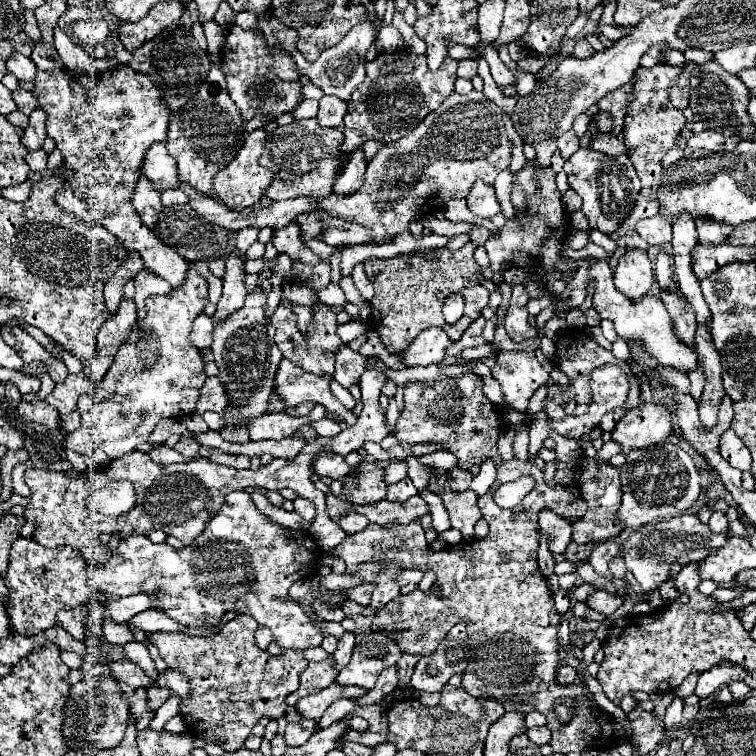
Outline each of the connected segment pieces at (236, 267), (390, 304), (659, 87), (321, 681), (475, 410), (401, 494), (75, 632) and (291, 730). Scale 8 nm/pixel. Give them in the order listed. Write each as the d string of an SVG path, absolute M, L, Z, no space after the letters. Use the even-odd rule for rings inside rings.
M235 251L225 259L225 263L227 263L227 273L223 277L223 295L221 295L221 299L217 303L217 311L213 315L215 321L223 321L231 313L239 311L239 307L243 307L243 301L247 295L247 289L243 283L243 277L245 277L243 257L239 257Z
M469 241L457 251L437 249L415 255L397 255L391 259L371 257L363 263L367 277L373 277L373 285L375 285L375 297L371 299L373 329L379 333L389 353L399 353L407 349L423 329L433 325L441 325L451 341L459 341L463 331L475 319L481 317L481 309L489 303L489 291L483 285L485 283L483 267L473 257L475 249L477 245ZM451 293L463 295L465 315L455 325L445 325L441 317L441 307ZM397 309L407 311L407 321L395 321Z
M659 63L651 69L643 69L639 67L635 77L635 101L631 103L631 109L625 117L625 127L623 127L623 135L625 135L625 145L631 145L631 163L637 169L637 175L643 183L643 189L635 201L635 207L631 209L627 221L623 221L623 225L609 235L609 239L617 241L621 235L625 235L629 229L635 229L637 221L645 219L645 217L655 217L659 211L659 205L655 205L655 197L657 197L657 187L661 181L661 159L665 157L665 153L675 145L675 137L679 135L679 131L685 127L685 115L683 111L675 109L669 101L669 87L679 79L681 67L671 67L665 63Z
M331 657L321 661L321 663L309 663L307 669L301 673L301 685L299 689L289 697L289 703L297 703L297 699L309 695L309 693L317 693L319 689L325 689L327 685L331 685L337 677L337 671L331 663Z
M463 373L451 379L427 387L425 383L405 383L403 409L393 427L397 441L407 445L439 445L445 451L451 451L457 457L457 467L469 471L473 465L481 465L487 459L493 459L495 465L501 463L497 451L497 439L503 433L503 417L487 401L481 391L481 381L473 373Z
M405 477L403 481L399 481L399 483L395 483L395 485L389 485L385 499L387 499L387 501L399 501L399 503L403 503L403 501L407 501L407 499L413 497L413 495L417 495L417 489L415 489L415 485L411 483L411 479Z
M81 605L81 607L73 607L69 611L63 611L57 615L61 627L77 641L83 641L85 639L85 633L83 633L83 613L79 613L79 609L87 609L87 605Z
M287 707L287 731L285 731L285 741L289 747L297 747L297 745L303 745L313 733L315 733L315 727L317 723L313 719L305 719L297 707Z

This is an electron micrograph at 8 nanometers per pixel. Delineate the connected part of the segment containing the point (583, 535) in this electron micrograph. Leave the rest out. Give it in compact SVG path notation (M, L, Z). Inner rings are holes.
M593 459L583 461L583 477L581 477L581 493L587 495L587 513L583 515L583 519L579 519L573 525L573 541L577 543L603 543L615 535L619 535L623 531L623 525L617 519L617 511L621 505L621 479L619 479L619 469L611 467L609 463L595 463Z

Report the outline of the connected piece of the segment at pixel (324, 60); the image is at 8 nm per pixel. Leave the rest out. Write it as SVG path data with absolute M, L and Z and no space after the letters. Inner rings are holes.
M365 21L363 25L355 25L355 29L351 29L351 33L347 33L347 37L339 45L327 49L315 63L309 65L307 77L325 95L335 95L341 101L349 101L353 89L365 79L365 63L367 63L365 53L371 43L373 43L373 23Z

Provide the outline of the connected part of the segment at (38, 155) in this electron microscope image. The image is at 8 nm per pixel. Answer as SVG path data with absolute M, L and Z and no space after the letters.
M43 149L31 151L31 153L27 153L25 161L27 161L27 165L29 165L31 171L43 171L47 167L47 153Z

